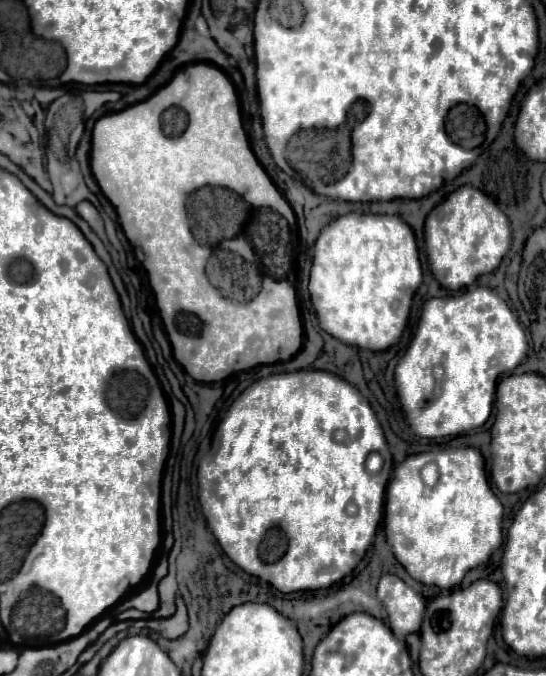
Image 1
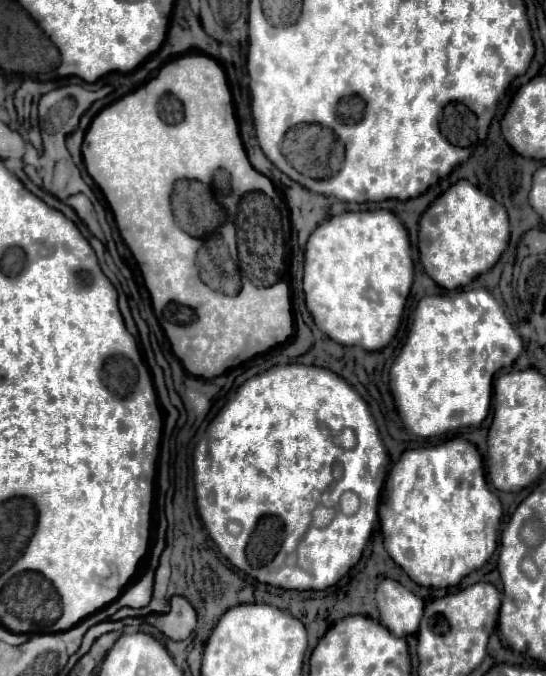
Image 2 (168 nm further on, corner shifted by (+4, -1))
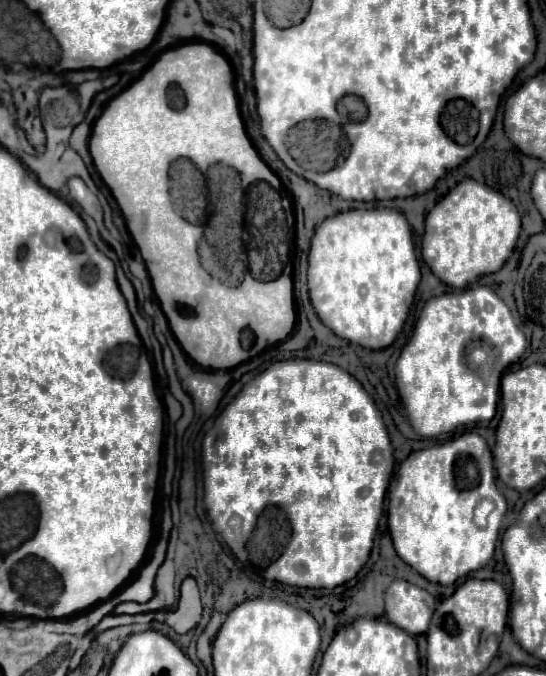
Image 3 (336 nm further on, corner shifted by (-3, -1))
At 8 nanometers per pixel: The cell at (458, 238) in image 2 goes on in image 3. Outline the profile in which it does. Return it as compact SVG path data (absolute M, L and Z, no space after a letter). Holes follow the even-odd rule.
M464 179L426 215L422 259L440 281L462 289L480 275L496 273L510 257L518 233L520 215L516 205L502 193L492 191L474 179Z

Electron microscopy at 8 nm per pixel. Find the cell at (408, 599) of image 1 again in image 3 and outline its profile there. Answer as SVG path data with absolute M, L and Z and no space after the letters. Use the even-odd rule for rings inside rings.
M396 579L386 589L384 599L386 617L390 623L408 631L410 635L426 633L432 619L432 611L436 609L434 595L404 579Z

